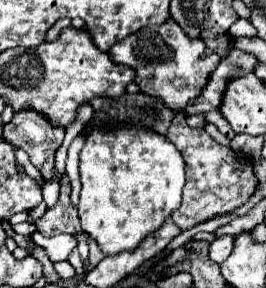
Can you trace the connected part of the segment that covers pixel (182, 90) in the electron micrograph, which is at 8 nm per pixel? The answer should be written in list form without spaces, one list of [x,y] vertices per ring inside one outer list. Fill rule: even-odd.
[[[172,18],[160,26],[146,26],[136,34],[130,34],[112,46],[108,54],[112,62],[136,70],[134,82],[140,86],[142,94],[160,98],[174,112],[184,112],[186,104],[200,96],[220,60],[218,54],[206,48],[202,40],[188,38]]]

